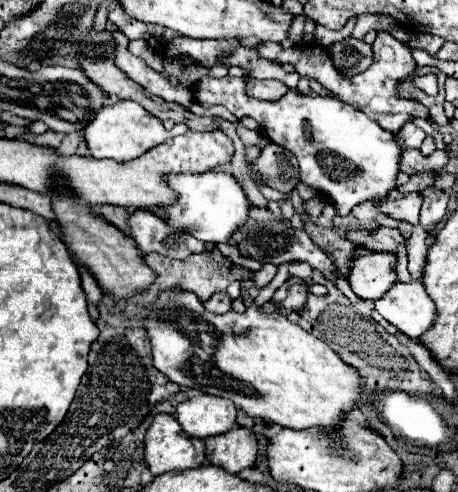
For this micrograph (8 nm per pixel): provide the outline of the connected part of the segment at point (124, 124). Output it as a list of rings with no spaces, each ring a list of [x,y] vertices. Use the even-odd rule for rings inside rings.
[[[120,101],[110,107],[102,107],[96,117],[88,123],[86,131],[86,143],[96,159],[116,159],[116,161],[132,161],[140,155],[144,155],[148,149],[184,133],[184,125],[176,125],[170,131],[164,131],[162,123],[148,111],[144,111],[134,101]]]

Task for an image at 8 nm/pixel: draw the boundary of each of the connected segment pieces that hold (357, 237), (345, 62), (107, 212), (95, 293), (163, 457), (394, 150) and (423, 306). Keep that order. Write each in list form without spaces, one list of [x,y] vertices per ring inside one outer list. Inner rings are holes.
[[[378,227],[374,231],[364,231],[364,229],[348,231],[346,239],[352,241],[356,247],[364,247],[370,251],[394,251],[400,243],[406,243],[400,231],[390,227]]]
[[[346,37],[330,47],[330,57],[342,75],[356,75],[372,65],[372,47],[362,39]]]
[[[96,205],[92,207],[92,211],[96,213],[96,217],[102,215],[110,225],[118,229],[124,229],[124,221],[130,217],[124,207],[116,207],[116,205]]]
[[[80,267],[80,279],[82,279],[82,289],[84,289],[84,293],[86,293],[86,299],[88,299],[90,303],[98,305],[98,303],[100,303],[100,297],[102,297],[104,293],[102,293],[98,281],[94,279],[94,275],[92,275],[86,267]]]
[[[160,413],[152,419],[144,437],[144,461],[152,475],[196,469],[206,461],[204,443],[188,437],[174,415]]]
[[[226,75],[222,79],[202,77],[196,81],[194,101],[202,107],[224,105],[238,119],[256,119],[274,143],[286,147],[298,159],[300,181],[330,197],[338,215],[348,215],[352,207],[362,201],[380,201],[396,189],[402,149],[394,135],[380,129],[376,121],[368,119],[338,97],[300,95],[288,91],[276,103],[258,101],[246,93],[246,77],[234,79]],[[304,121],[310,125],[310,135],[304,135]]]
[[[398,279],[384,297],[374,301],[374,309],[400,333],[412,339],[418,339],[436,319],[436,307],[428,293],[424,293],[424,285],[416,279],[406,283]]]

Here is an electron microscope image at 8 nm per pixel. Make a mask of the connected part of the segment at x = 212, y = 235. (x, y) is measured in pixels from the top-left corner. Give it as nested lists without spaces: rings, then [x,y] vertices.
[[[204,171],[204,173],[168,173],[166,185],[176,193],[172,205],[156,207],[154,213],[160,215],[174,229],[186,231],[192,237],[206,243],[224,243],[228,237],[244,223],[248,215],[250,201],[236,181],[234,175],[224,171]]]

